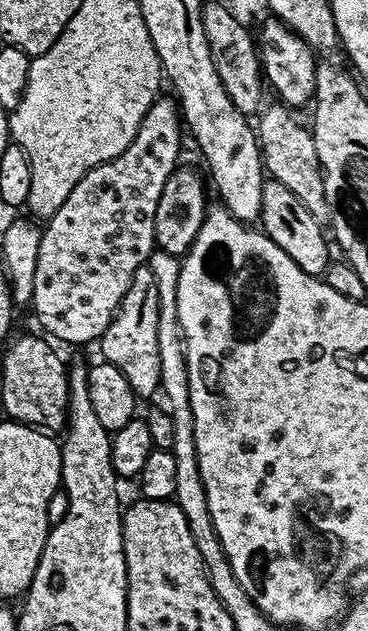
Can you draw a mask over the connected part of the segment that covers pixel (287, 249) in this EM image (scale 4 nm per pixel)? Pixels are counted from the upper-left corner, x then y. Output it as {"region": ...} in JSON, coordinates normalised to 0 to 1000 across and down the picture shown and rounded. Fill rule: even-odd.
{"region":[[[742,282],[715,288],[712,293],[707,360],[731,379],[750,382],[750,388],[772,395],[772,401],[783,401],[783,407],[793,407],[793,414],[804,414],[804,420],[815,420],[815,426],[826,426],[826,433],[883,437],[886,425],[902,415],[902,406],[897,406],[899,387],[891,384],[891,372],[878,355],[864,353],[859,344],[826,328],[815,314],[804,312],[791,300]]]}

